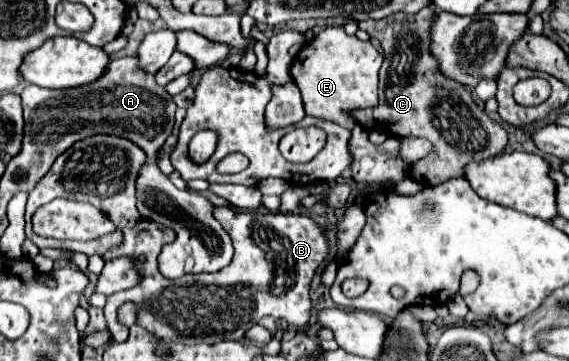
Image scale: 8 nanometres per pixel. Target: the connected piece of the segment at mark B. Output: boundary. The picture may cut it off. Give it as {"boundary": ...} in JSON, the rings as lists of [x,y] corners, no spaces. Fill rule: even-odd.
{"boundary":[[[225,206],[215,208],[213,214],[229,232],[235,246],[231,264],[213,274],[187,274],[179,280],[167,280],[157,270],[157,256],[163,244],[175,240],[175,232],[149,220],[141,220],[135,228],[123,230],[117,258],[137,258],[143,254],[147,262],[141,266],[145,278],[139,286],[117,292],[107,300],[105,318],[115,342],[127,340],[127,330],[123,332],[117,320],[117,310],[127,300],[139,306],[137,324],[163,344],[215,344],[219,340],[241,340],[263,316],[285,318],[299,328],[307,326],[311,316],[309,286],[329,252],[329,242],[321,226],[303,214],[273,214],[269,210],[237,210]],[[253,232],[259,232],[259,246],[253,240]]]}

